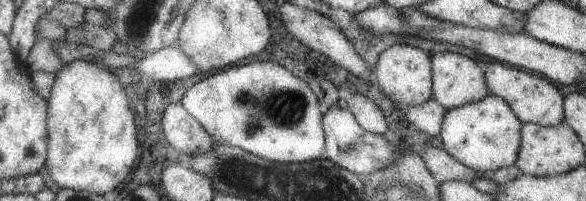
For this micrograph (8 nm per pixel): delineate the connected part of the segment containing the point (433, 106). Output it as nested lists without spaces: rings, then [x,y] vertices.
[[[435,98],[423,105],[395,105],[405,115],[409,124],[427,133],[431,138],[439,135],[442,121],[445,119],[446,109],[439,105]]]

